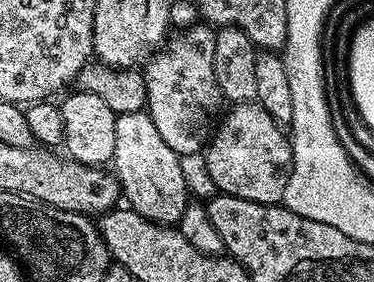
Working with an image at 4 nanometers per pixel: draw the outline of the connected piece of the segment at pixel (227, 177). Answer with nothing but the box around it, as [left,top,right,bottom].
[205,103,291,205]

